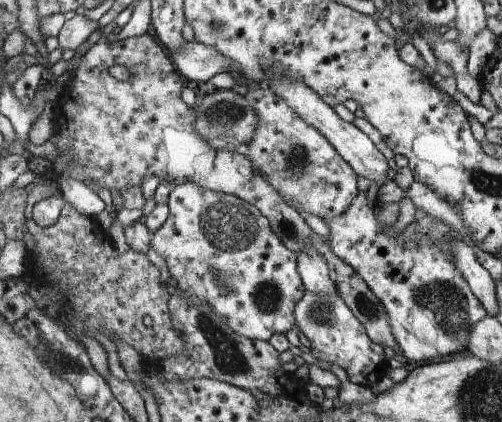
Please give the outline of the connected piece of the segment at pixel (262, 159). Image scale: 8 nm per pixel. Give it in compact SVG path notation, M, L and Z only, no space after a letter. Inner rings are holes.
M268 86L244 93L258 117L256 133L245 150L253 165L291 207L304 207L322 219L343 214L359 191L356 170L317 128L301 119Z

